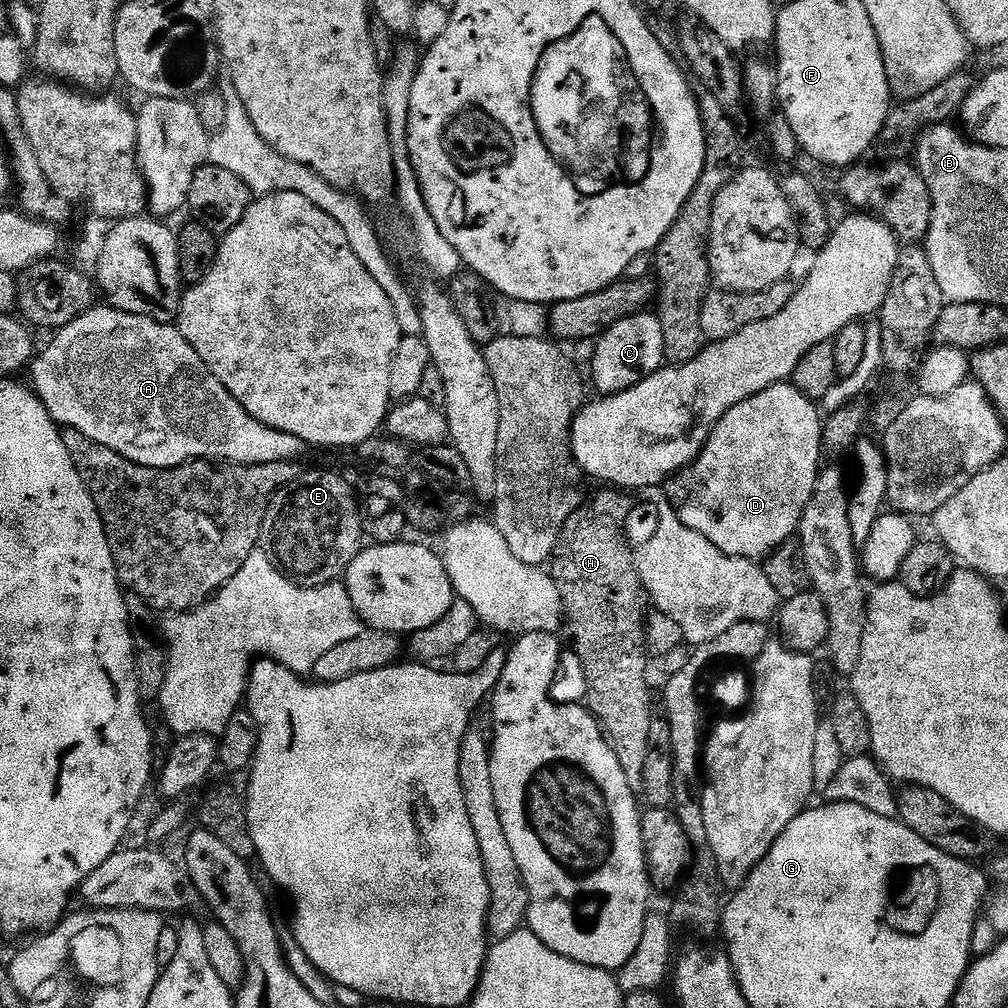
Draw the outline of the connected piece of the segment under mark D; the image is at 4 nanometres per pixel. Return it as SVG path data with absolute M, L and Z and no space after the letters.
M791 382L775 384L750 398L746 398L746 402L738 402L738 406L729 410L712 428L707 442L704 443L704 449L700 451L696 461L667 481L666 495L668 501L672 503L672 509L678 514L678 518L686 526L690 526L690 530L698 530L698 534L710 538L710 542L714 542L714 546L718 546L718 550L731 556L744 556L747 560L759 561L761 558L771 556L777 548L785 547L791 541L788 539L791 536L793 539L797 535L803 512L811 500L811 495L814 494L816 480L822 471L822 463L820 464L820 456L822 457L822 412L820 416L820 412L816 408L819 407L814 401L809 396L803 396Z

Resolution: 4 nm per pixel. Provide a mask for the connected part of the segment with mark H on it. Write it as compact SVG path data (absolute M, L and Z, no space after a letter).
M604 490L597 496L583 501L574 514L562 526L556 550L550 561L550 575L560 591L564 607L563 623L572 635L572 652L584 671L584 684L588 687L586 707L595 716L608 737L608 744L626 774L633 792L644 791L642 769L646 766L646 754L652 746L652 708L648 705L648 647L644 637L646 619L646 593L640 572L636 569L634 548L628 545L628 519L632 516L632 500L627 491Z

